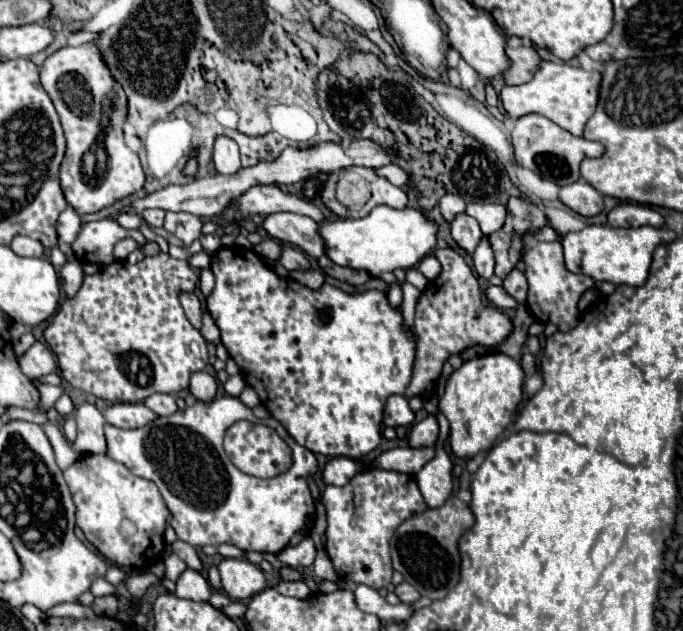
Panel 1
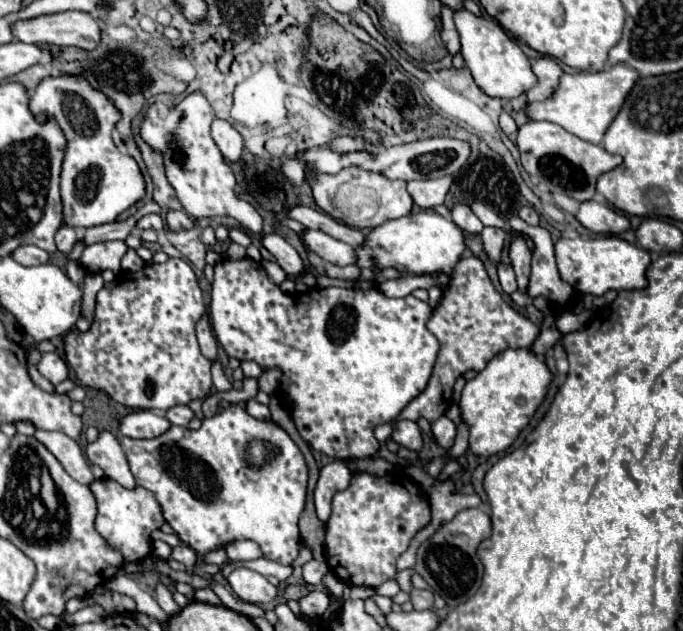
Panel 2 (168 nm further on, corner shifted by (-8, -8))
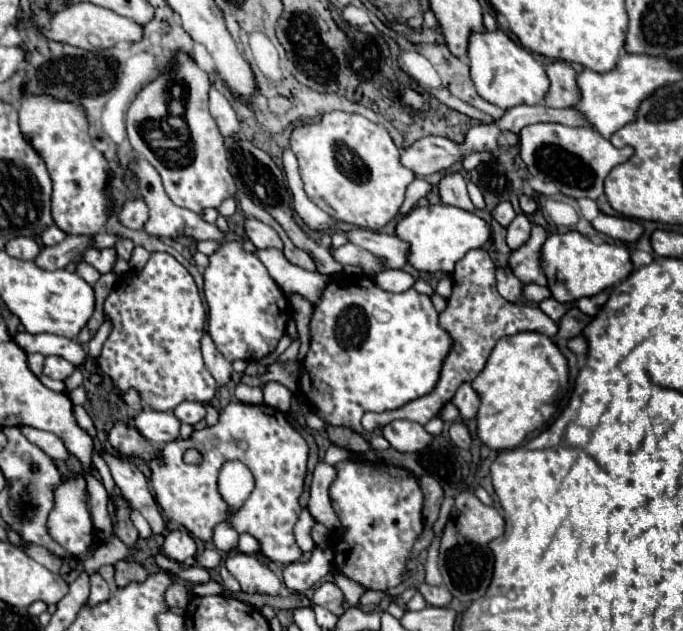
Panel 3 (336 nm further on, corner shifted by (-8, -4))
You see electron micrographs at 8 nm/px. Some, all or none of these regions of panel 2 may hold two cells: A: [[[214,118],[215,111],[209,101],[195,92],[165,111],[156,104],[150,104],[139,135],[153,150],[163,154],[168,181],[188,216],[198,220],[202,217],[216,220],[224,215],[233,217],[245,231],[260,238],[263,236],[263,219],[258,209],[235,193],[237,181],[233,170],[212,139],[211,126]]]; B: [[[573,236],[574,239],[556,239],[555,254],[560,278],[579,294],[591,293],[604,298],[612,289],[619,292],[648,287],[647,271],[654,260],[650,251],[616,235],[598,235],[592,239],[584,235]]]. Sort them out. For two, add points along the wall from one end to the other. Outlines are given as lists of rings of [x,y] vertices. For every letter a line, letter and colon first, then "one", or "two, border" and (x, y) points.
A: one
B: one

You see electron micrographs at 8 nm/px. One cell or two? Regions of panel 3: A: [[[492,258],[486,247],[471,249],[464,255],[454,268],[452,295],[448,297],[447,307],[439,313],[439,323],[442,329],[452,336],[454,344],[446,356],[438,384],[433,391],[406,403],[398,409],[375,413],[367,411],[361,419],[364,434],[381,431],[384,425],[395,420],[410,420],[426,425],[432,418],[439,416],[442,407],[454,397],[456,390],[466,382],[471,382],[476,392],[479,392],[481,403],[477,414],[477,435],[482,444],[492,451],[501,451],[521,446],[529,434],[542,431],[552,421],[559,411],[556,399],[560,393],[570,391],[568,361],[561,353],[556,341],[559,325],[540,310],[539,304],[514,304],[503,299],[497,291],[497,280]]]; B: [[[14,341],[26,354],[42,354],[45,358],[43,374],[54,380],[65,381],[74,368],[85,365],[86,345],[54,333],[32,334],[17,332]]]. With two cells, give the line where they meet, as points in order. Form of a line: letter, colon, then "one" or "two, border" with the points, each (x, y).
A: two, border (555, 340), (536, 330), (516, 332), (503, 336), (494, 345), (483, 368), (470, 381)
B: two, border (45, 358), (49, 355), (57, 355), (65, 358), (74, 367)

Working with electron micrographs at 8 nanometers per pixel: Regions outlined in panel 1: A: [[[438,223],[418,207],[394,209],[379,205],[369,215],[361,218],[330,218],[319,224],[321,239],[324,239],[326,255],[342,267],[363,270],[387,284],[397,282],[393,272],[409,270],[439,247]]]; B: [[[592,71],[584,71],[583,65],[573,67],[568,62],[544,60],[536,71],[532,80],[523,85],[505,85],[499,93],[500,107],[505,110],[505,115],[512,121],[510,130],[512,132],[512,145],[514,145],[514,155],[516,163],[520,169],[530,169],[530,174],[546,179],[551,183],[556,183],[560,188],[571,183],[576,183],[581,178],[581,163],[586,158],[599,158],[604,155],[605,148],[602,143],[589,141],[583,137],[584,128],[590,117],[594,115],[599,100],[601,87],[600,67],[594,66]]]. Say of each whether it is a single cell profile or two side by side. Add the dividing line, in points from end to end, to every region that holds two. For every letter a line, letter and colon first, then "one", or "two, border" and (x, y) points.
A: one
B: two, border (512, 121), (529, 112), (537, 112), (547, 116), (571, 134), (582, 136)

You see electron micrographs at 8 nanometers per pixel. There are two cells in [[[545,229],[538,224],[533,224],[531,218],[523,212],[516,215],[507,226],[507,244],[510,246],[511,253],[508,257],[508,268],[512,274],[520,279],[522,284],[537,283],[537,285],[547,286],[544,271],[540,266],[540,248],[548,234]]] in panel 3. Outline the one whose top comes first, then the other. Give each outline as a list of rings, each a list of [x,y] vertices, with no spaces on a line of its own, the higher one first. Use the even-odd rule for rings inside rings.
[[[523,212],[516,215],[510,225],[507,226],[506,241],[508,246],[510,246],[510,250],[516,249],[528,241],[532,227],[533,223],[529,216]]]
[[[533,224],[528,241],[511,250],[507,266],[522,284],[537,283],[547,286],[544,271],[540,266],[540,248],[547,239],[546,232],[540,225]]]

